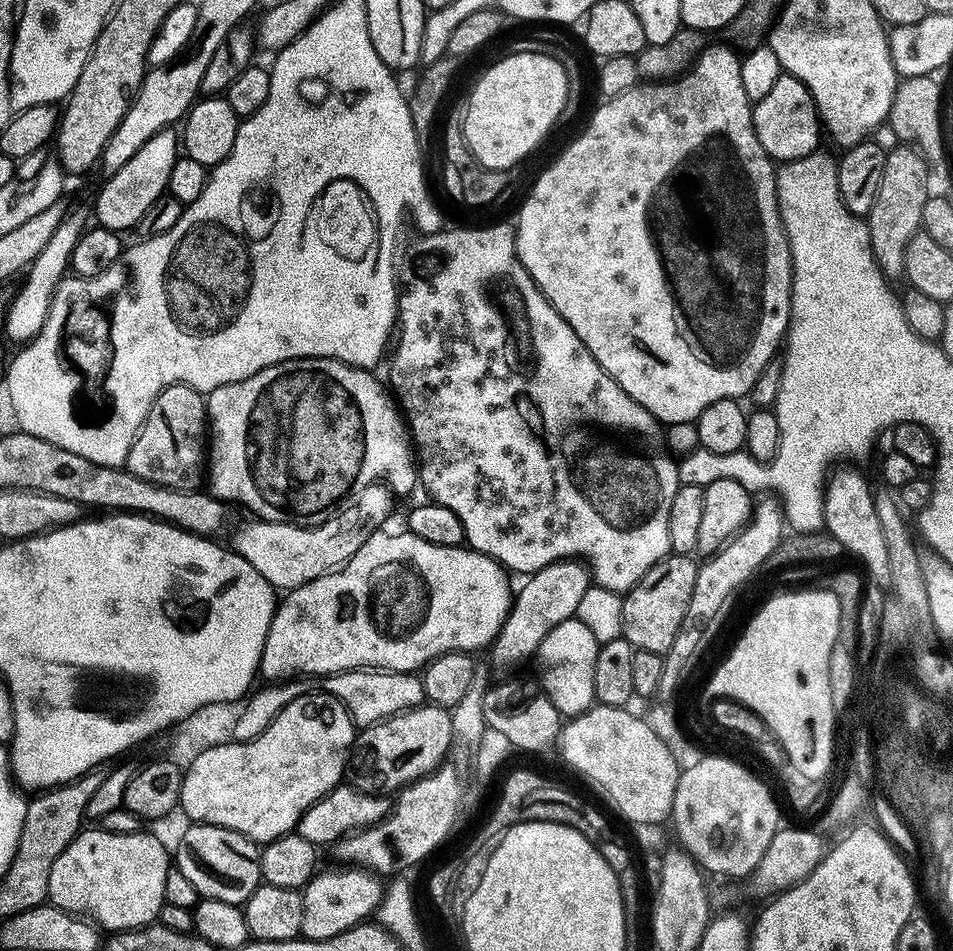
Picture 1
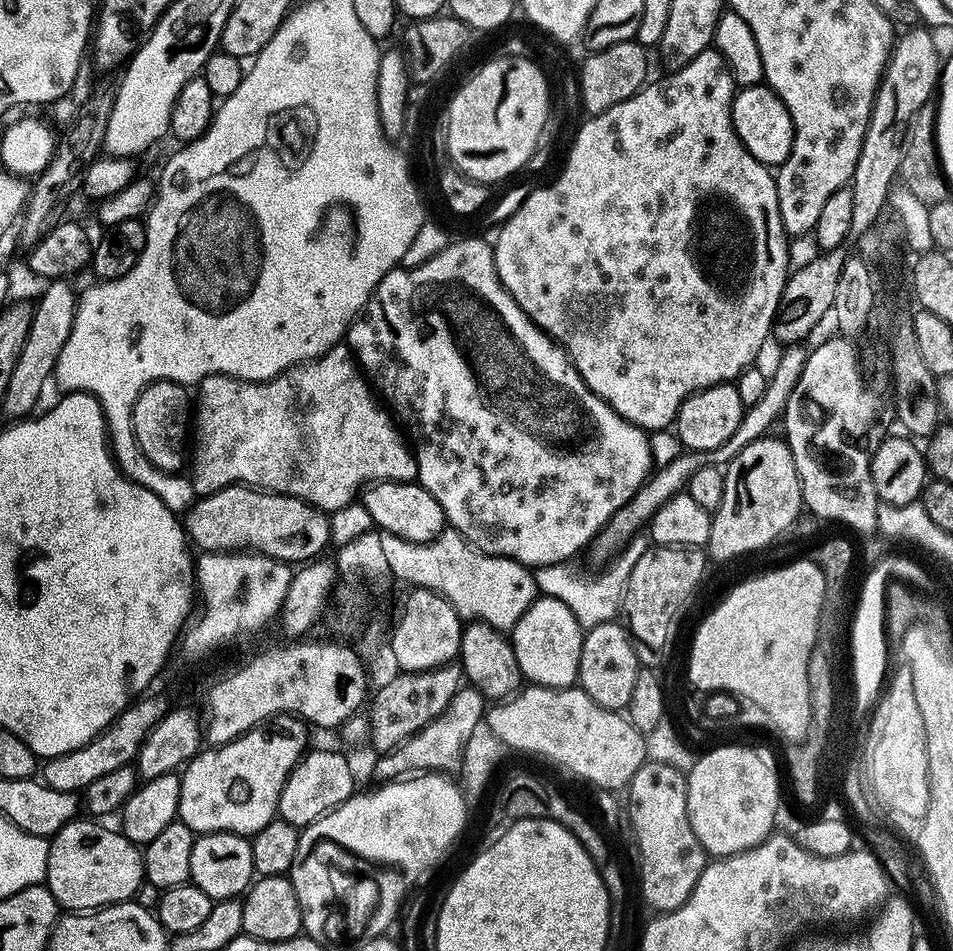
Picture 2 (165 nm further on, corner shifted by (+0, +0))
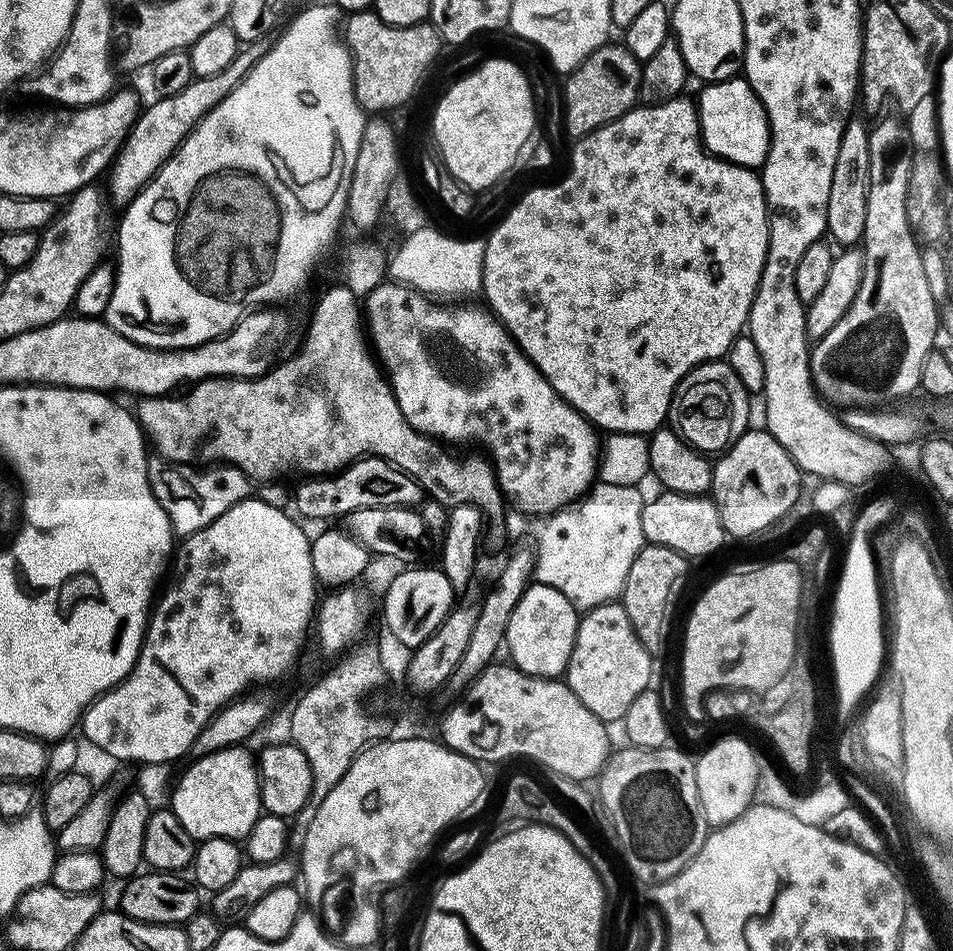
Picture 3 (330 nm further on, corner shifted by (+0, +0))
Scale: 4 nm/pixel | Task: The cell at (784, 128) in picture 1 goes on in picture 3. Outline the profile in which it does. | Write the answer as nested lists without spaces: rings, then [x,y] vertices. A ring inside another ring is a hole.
[[[737,78],[721,84],[709,84],[698,96],[700,135],[712,155],[729,164],[753,170],[763,169],[772,150],[772,127],[768,112],[747,79]]]

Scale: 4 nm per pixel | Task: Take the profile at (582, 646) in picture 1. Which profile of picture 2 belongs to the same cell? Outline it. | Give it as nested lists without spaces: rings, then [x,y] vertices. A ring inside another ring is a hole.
[[[538,599],[510,633],[523,679],[542,688],[573,687],[580,679],[585,635],[585,629],[580,627],[578,618],[574,618],[563,599]]]

